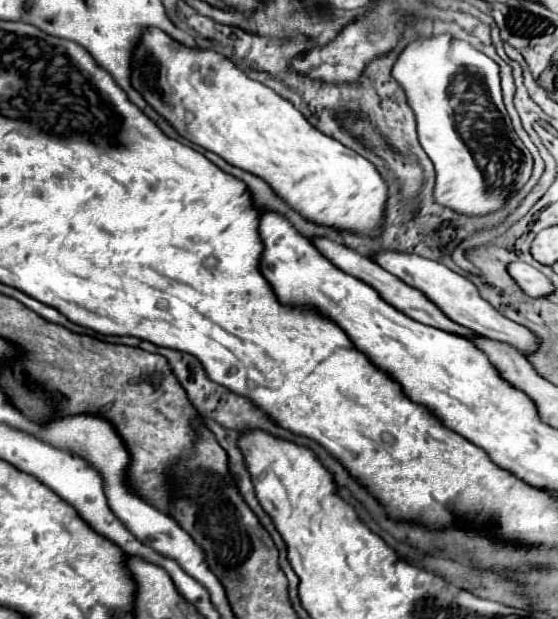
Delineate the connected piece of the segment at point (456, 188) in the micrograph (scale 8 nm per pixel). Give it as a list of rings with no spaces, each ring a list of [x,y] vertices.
[[[441,34],[407,46],[393,66],[393,78],[407,92],[409,106],[417,118],[419,142],[435,166],[435,202],[463,216],[487,216],[505,208],[509,196],[519,192],[531,178],[533,158],[517,134],[513,134],[511,120],[501,100],[499,66],[467,42]]]

